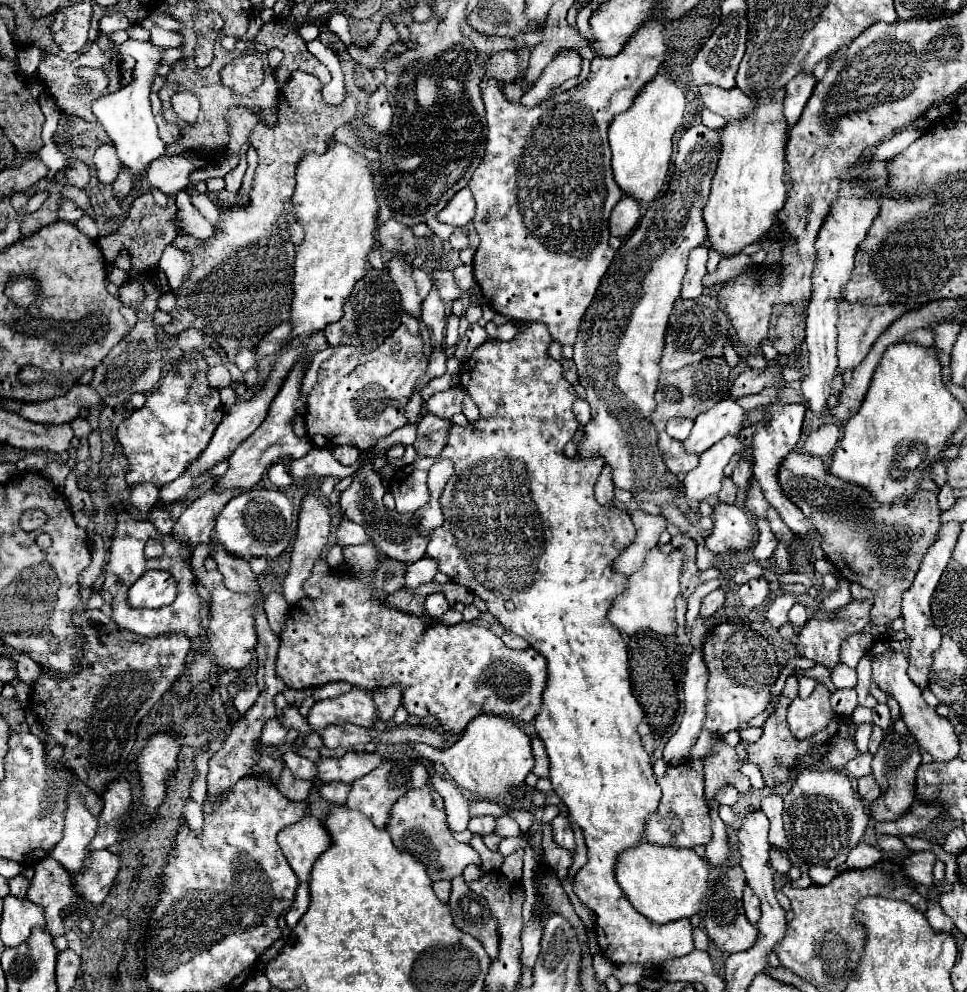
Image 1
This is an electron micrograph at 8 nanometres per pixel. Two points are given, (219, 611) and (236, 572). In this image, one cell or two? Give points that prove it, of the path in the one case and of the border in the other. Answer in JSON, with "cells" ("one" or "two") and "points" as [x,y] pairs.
{"cells":"two","points":[[217,570],[222,574],[226,587],[230,589],[231,592],[234,593],[259,594],[260,584],[257,576]]}

